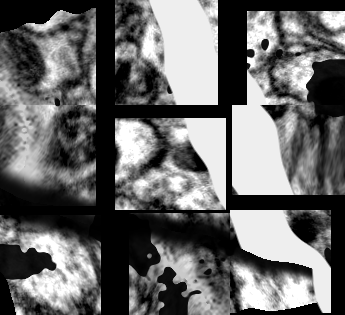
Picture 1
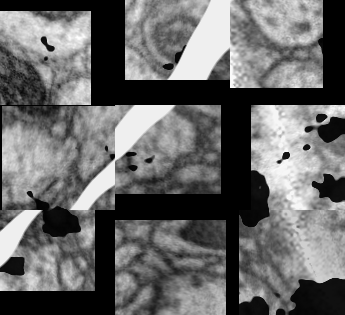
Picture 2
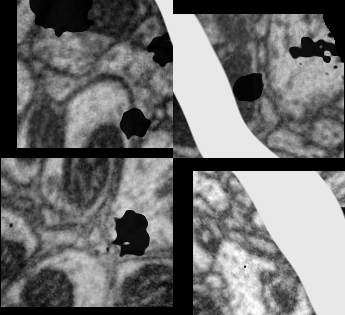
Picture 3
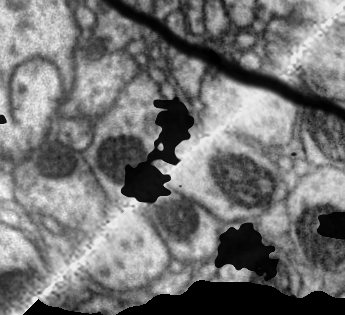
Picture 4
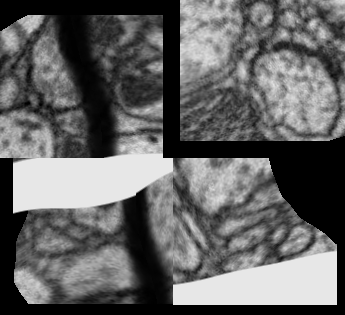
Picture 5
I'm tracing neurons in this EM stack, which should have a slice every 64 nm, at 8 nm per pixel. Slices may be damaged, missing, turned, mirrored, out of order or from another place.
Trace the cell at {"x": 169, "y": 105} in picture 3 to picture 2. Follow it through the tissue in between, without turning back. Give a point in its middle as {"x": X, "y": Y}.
{"x": 199, "y": 173}

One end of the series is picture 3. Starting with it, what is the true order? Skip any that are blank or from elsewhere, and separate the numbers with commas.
3, 2, 5, 1, 4

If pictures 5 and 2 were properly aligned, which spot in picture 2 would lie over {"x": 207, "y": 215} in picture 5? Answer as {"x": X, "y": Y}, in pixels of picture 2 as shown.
{"x": 182, "y": 285}

